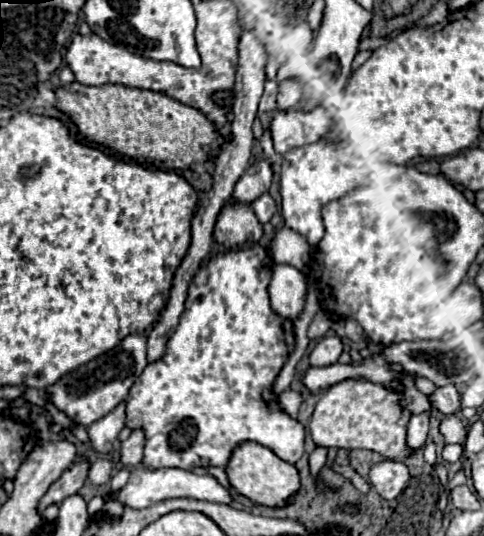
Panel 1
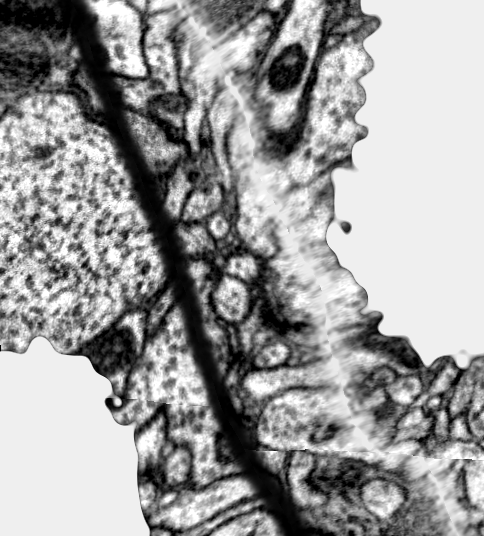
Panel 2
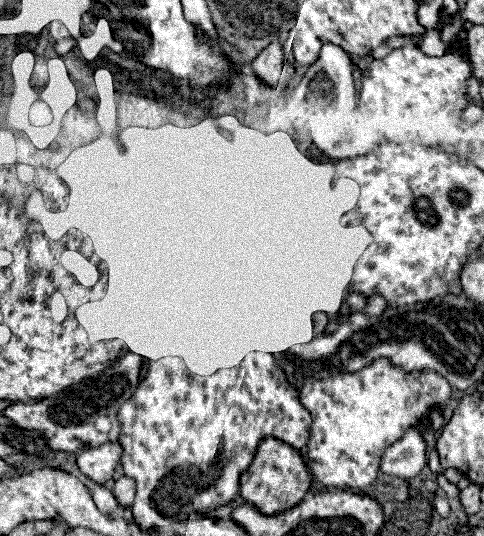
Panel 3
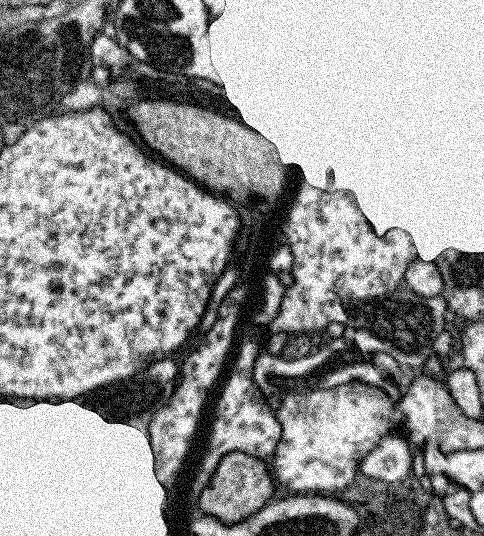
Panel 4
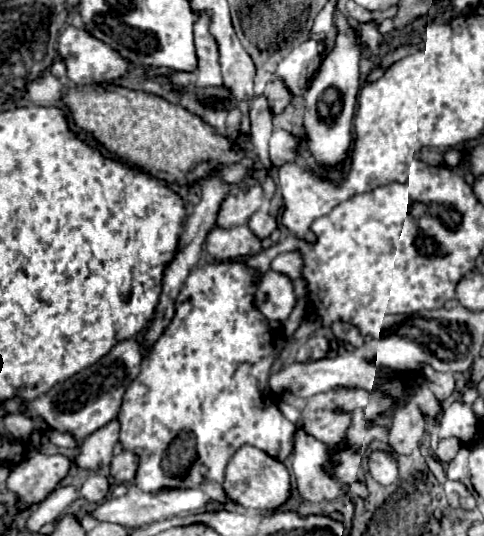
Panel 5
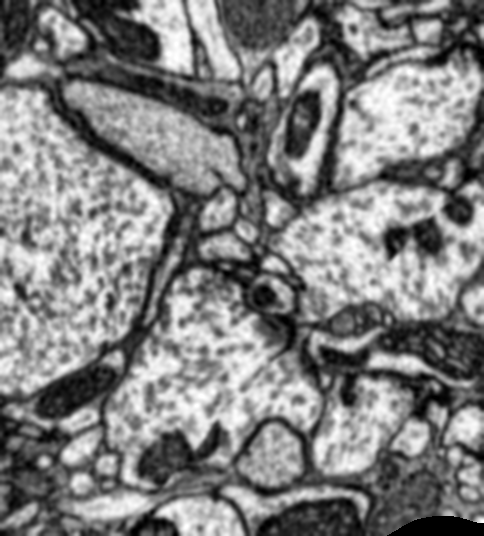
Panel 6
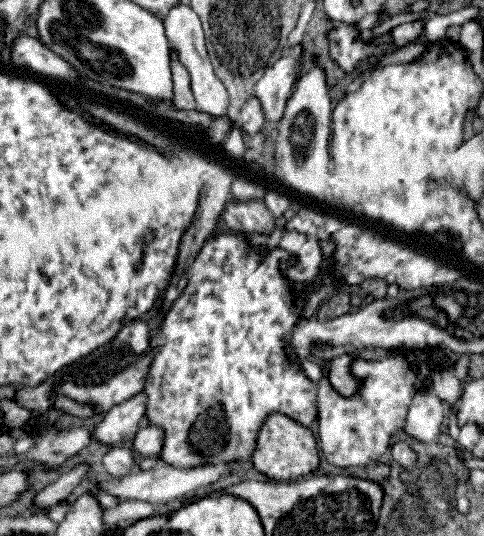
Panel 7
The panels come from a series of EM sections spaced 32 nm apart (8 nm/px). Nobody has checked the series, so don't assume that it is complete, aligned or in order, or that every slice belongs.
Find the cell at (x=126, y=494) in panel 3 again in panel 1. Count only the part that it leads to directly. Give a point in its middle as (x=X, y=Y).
(x=132, y=450)

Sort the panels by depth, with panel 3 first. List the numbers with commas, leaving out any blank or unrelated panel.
3, 4, 6, 7, 5, 2, 1

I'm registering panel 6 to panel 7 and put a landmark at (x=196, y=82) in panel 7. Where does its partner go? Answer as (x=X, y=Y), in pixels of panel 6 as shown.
(x=213, y=56)

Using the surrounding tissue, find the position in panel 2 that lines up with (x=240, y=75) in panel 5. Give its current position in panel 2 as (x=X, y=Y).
(x=199, y=75)

